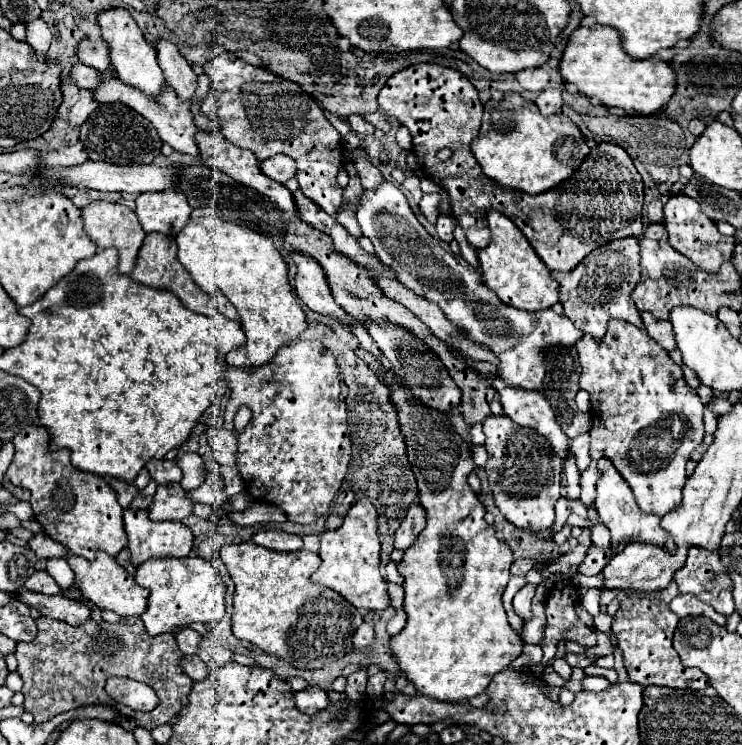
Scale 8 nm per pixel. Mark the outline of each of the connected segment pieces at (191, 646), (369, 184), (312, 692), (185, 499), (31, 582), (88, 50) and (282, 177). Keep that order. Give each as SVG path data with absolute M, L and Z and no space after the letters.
M183 628L179 634L175 634L175 640L183 654L195 654L203 636L199 632L195 632L193 628Z
M359 158L355 162L355 168L357 168L357 174L361 178L361 184L363 184L363 190L375 190L375 186L381 186L385 182L383 174L379 172L377 166L373 166L367 158Z
M309 684L305 690L295 692L295 706L305 714L317 714L319 710L329 706L329 696L323 688Z
M169 484L157 488L153 504L149 506L149 514L151 520L185 520L191 516L193 506L195 500L187 496L187 490L181 484Z
M41 570L41 572L35 572L33 576L29 576L25 582L25 588L31 592L39 592L39 594L59 594L61 592L57 582L51 578L51 574L47 570Z
M89 38L89 40L83 40L81 42L81 48L79 48L79 56L83 60L83 64L87 66L93 66L95 70L99 72L109 72L109 70L115 70L113 68L113 62L109 58L109 46L101 40L101 38Z
M277 154L273 158L267 158L265 162L259 164L263 174L267 174L269 178L277 180L277 182L287 182L289 178L295 178L297 176L297 164L291 156L285 156L285 154Z

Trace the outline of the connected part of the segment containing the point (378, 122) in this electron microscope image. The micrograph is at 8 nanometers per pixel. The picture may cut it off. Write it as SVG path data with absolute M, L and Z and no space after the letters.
M375 112L375 114L365 114L363 116L369 124L373 124L375 128L379 128L379 130L383 130L383 132L389 132L389 122L387 122L387 118L383 116L383 114L379 114L379 112Z

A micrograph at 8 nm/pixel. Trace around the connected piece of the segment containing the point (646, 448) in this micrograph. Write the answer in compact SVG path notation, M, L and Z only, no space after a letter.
M609 320L609 328L607 328L607 332L605 332L605 336L603 336L601 342L595 342L591 336L585 334L575 346L577 346L577 352L579 352L579 362L581 362L581 388L591 394L591 422L593 422L593 426L591 426L591 430L589 430L589 434L591 434L591 464L589 464L589 468L581 474L581 502L583 502L585 506L589 506L589 504L593 502L595 484L597 484L599 474L601 474L599 468L597 468L597 462L599 462L601 458L607 458L607 460L611 460L611 462L615 464L615 468L619 470L619 474L621 474L621 476L627 480L627 484L631 486L639 508L641 508L643 512L647 512L647 514L655 514L655 516L663 518L665 514L673 512L673 510L679 506L679 502L681 502L681 490L683 490L685 480L687 480L687 476L685 476L685 464L687 464L687 460L689 460L689 454L703 442L703 436L705 436L705 432L703 432L703 402L701 402L699 394L697 394L693 388L687 386L681 368L671 360L671 356L669 356L643 328L637 328L637 326L629 324L629 322Z

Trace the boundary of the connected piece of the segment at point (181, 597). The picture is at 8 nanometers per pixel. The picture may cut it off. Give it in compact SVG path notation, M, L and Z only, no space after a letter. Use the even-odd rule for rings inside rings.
M201 556L151 558L137 568L135 580L139 586L149 588L147 610L141 620L151 636L171 632L181 624L219 622L225 616L225 584L211 562Z

